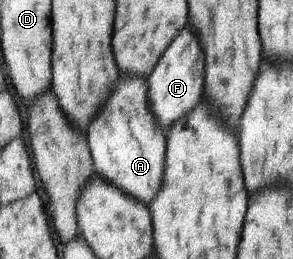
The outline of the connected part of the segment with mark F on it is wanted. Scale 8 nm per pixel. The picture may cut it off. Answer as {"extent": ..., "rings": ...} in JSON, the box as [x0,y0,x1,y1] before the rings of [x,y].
{"extent":[147,25,207,134],"rings":[[[188,25],[172,41],[156,65],[154,72],[147,78],[150,85],[151,112],[163,126],[165,134],[178,118],[181,119],[192,112],[204,100],[207,62],[202,48],[195,29]]]}

